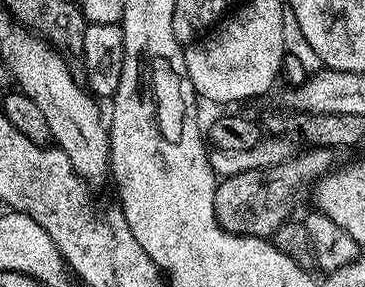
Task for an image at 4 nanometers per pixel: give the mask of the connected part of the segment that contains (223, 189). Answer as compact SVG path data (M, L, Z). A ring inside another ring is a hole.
M297 157L288 158L284 163L267 170L252 169L227 178L220 178L215 188L213 209L220 228L230 229L239 237L270 240L281 224L288 222L291 198L311 171L307 163Z

